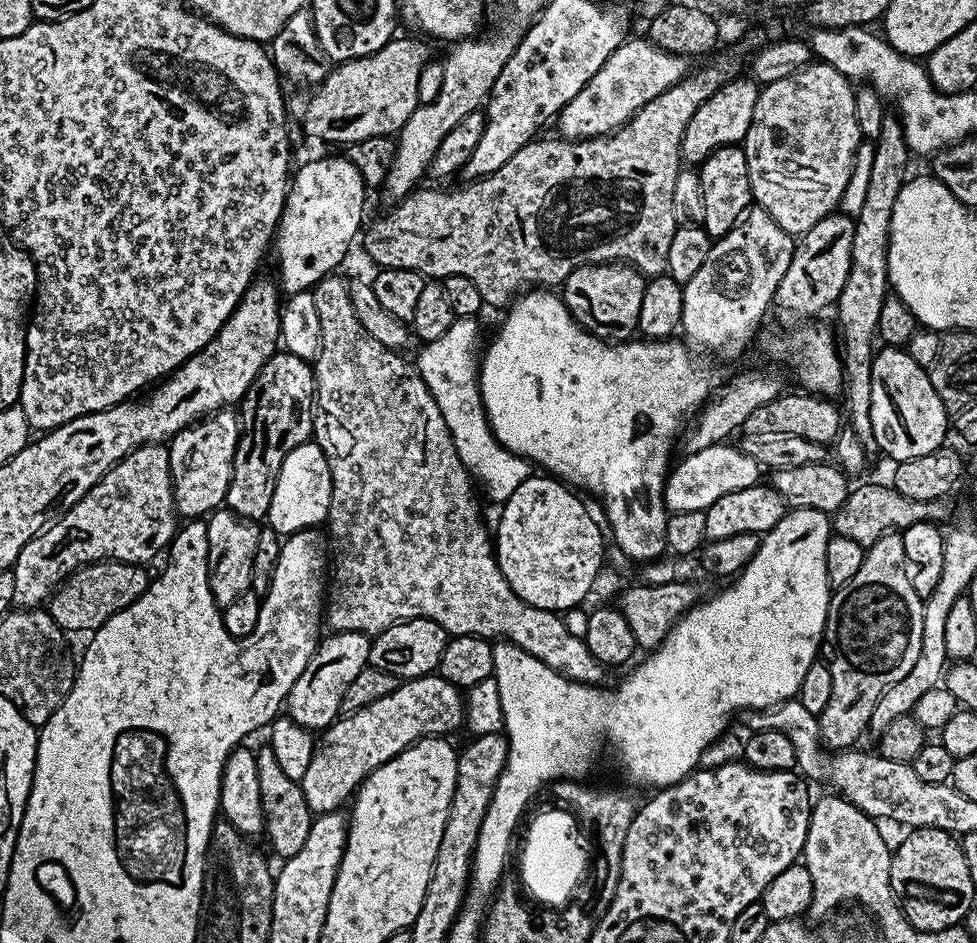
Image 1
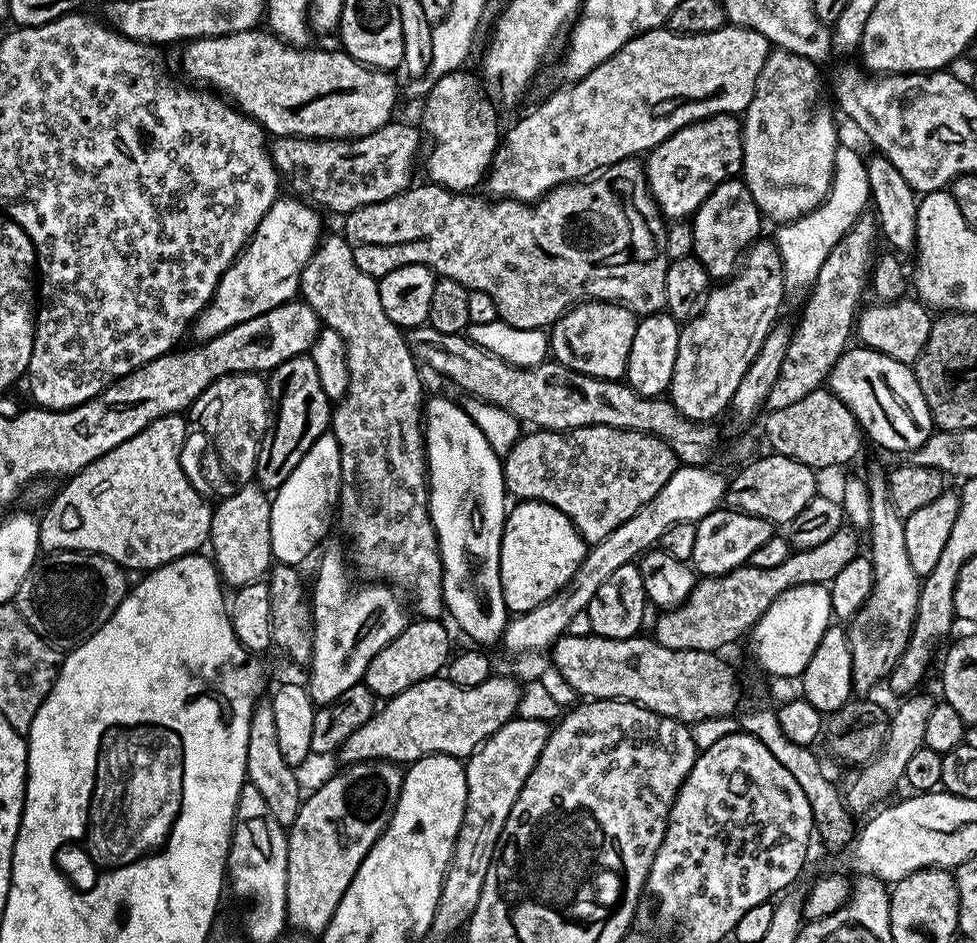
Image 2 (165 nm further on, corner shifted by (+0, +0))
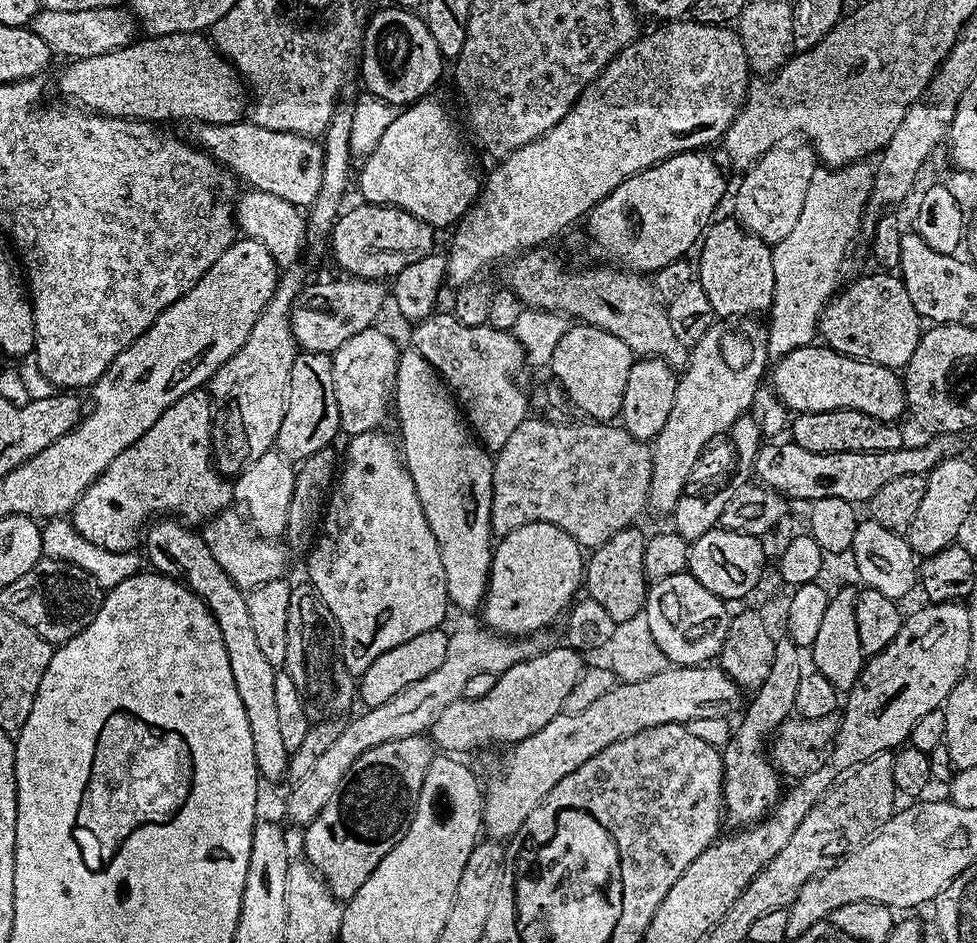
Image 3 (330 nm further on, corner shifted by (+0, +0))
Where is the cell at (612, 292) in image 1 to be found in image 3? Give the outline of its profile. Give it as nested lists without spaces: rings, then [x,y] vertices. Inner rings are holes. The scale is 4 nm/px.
[[[576,322],[565,327],[558,346],[554,346],[550,367],[555,383],[559,384],[568,397],[573,409],[581,408],[585,417],[596,422],[612,422],[617,419],[622,398],[626,394],[626,378],[634,363],[634,353],[622,338],[593,324]]]

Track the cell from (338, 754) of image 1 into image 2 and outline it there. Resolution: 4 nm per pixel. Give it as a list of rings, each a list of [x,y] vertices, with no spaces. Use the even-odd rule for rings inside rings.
[[[493,674],[482,686],[463,688],[454,686],[446,678],[431,676],[428,680],[418,682],[397,696],[389,696],[383,701],[382,707],[366,722],[366,726],[358,726],[350,738],[341,746],[339,759],[344,759],[345,765],[356,764],[360,760],[389,760],[392,764],[407,766],[421,760],[423,756],[454,756],[467,758],[483,744],[484,739],[494,730],[498,730],[517,715],[521,700],[521,685],[515,684],[508,676]]]

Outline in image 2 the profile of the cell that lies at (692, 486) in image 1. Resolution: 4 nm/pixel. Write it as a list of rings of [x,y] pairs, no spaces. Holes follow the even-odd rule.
[[[680,466],[675,474],[658,490],[658,494],[646,506],[642,506],[618,530],[606,534],[598,543],[587,549],[584,561],[570,578],[561,592],[556,592],[546,602],[531,608],[529,612],[513,615],[504,628],[502,644],[512,652],[540,652],[551,649],[552,645],[569,631],[576,615],[587,609],[590,598],[598,594],[598,586],[618,570],[618,566],[633,563],[641,554],[649,551],[670,526],[690,524],[706,518],[706,514],[716,511],[726,500],[726,480],[708,466]]]

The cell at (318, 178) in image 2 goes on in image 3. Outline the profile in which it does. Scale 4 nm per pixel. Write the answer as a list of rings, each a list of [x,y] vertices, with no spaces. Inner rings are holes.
[[[244,118],[229,124],[197,123],[195,128],[195,143],[215,158],[233,177],[241,176],[248,183],[245,185],[249,189],[266,190],[266,194],[286,198],[286,202],[295,204],[301,210],[316,203],[320,193],[320,176],[324,173],[324,149],[313,137],[299,136],[293,132],[266,130],[266,126],[258,126]]]

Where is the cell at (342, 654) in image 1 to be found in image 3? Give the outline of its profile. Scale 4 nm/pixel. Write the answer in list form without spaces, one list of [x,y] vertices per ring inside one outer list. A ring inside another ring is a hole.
[[[380,430],[363,432],[347,441],[348,453],[342,456],[342,467],[339,469],[334,487],[326,501],[318,535],[306,556],[309,576],[307,579],[320,595],[320,601],[328,607],[330,614],[334,614],[334,618],[338,622],[342,658],[346,662],[346,670],[356,678],[359,678],[368,669],[370,662],[374,662],[374,658],[378,658],[378,654],[386,654],[386,650],[394,650],[394,646],[402,646],[402,642],[414,638],[414,634],[422,634],[426,630],[441,627],[445,623],[443,621],[444,615],[447,614],[448,608],[450,609],[446,570],[442,566],[442,554],[438,550],[438,542],[430,530],[430,522],[426,518],[424,507],[418,498],[418,490],[414,486],[412,475],[409,474],[403,459],[398,455],[397,445],[395,448],[382,433],[383,431]]]

